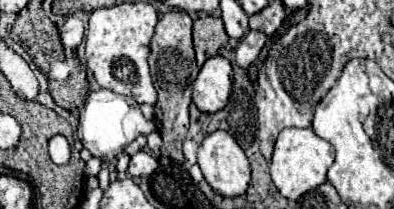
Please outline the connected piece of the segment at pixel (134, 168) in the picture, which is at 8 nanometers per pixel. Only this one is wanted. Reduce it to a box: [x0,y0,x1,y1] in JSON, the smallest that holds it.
[127,151,159,179]

